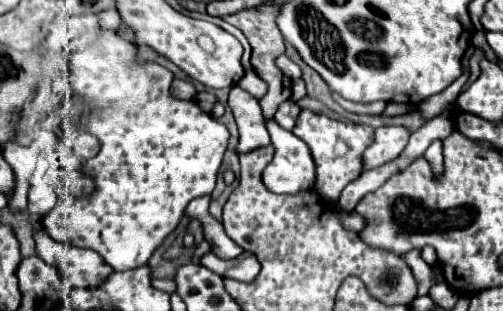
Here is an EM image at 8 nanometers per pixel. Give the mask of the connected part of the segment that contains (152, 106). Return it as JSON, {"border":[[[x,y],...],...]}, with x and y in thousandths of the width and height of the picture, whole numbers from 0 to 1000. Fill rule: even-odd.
{"border":[[[201,87],[173,158],[133,177],[133,215],[117,228],[117,260],[105,260],[105,286],[137,280],[169,318],[173,357],[161,370],[157,402],[169,428],[197,447],[201,486],[185,511],[169,518],[165,537],[165,556],[189,582],[189,614],[169,633],[141,633],[113,653],[85,698],[85,736],[117,781],[185,801],[229,871],[268,865],[296,839],[324,768],[352,736],[372,653],[423,614],[431,550],[451,479],[455,428],[447,402],[408,363],[388,325],[344,312],[340,260],[344,235],[336,222],[304,196],[276,196],[276,170],[264,138],[237,119],[233,100]],[[133,653],[145,672],[137,691]]]}

